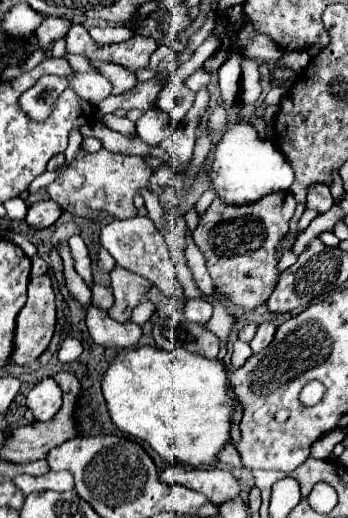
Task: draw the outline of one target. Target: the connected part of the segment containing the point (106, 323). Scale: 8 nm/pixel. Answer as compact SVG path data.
M91 306L91 310L87 310L87 328L99 346L113 350L135 346L141 338L141 328L137 324L117 324L107 316L105 310L97 306Z

